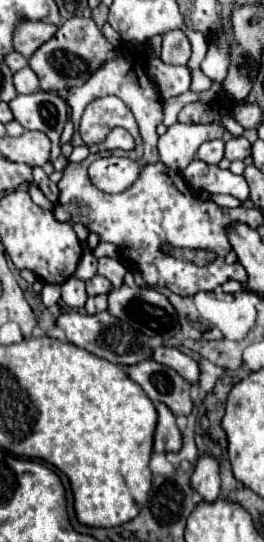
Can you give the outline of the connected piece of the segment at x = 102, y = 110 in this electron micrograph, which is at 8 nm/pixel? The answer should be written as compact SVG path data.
M105 96L87 104L81 118L79 133L86 145L98 144L106 138L113 126L121 126L131 132L137 146L128 153L127 157L139 160L143 156L143 146L137 130L137 122L131 110L117 96Z

